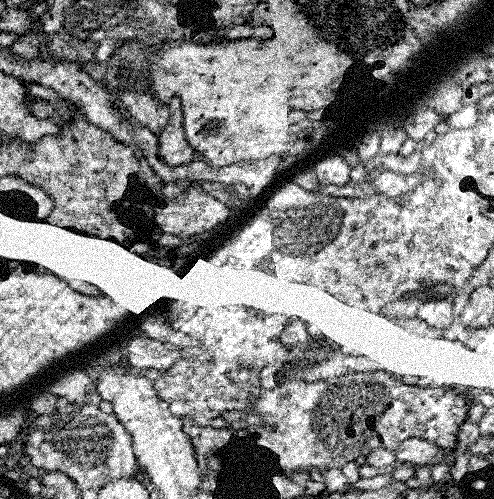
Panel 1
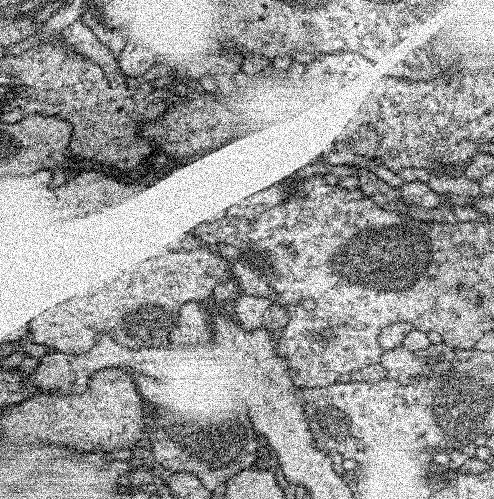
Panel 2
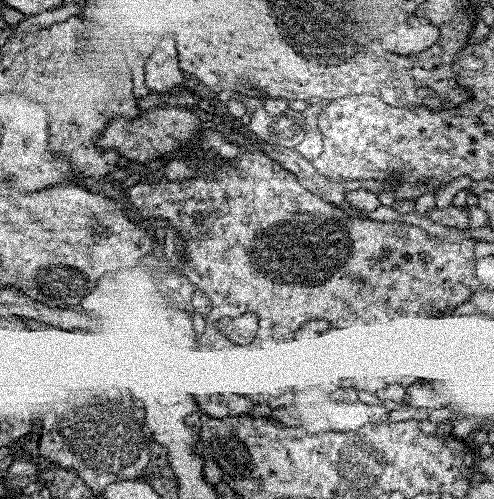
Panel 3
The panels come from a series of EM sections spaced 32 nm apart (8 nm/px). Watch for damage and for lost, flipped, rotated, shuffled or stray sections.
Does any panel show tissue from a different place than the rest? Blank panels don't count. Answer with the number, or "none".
none

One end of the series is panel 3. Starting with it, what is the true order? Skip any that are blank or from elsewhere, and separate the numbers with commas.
3, 2, 1

